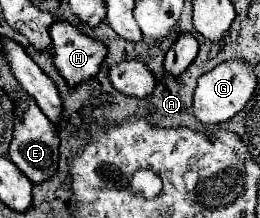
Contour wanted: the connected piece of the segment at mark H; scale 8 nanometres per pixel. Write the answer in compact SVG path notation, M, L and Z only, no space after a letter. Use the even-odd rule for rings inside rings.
M56 22L50 28L54 64L68 84L90 80L98 74L102 60L106 58L106 44L92 40L70 22Z

